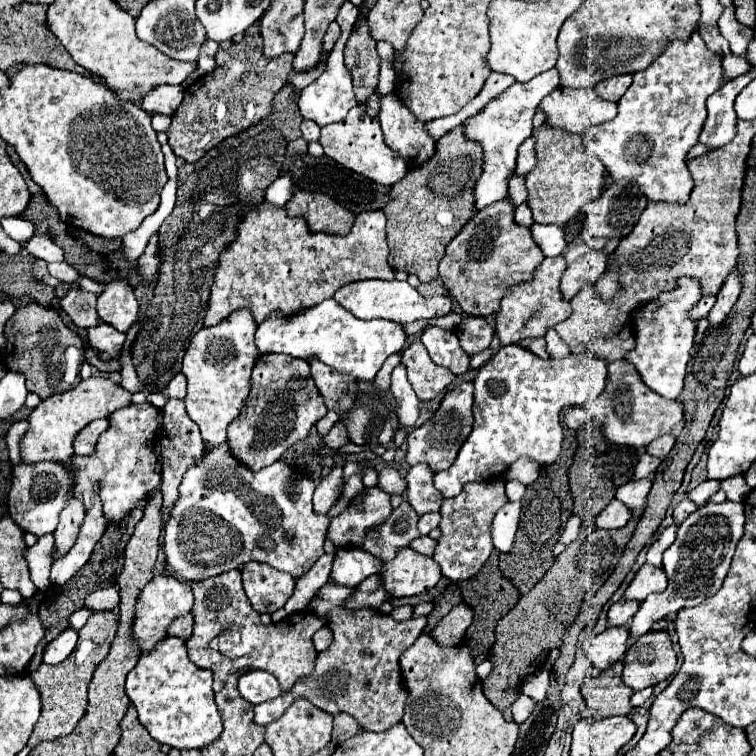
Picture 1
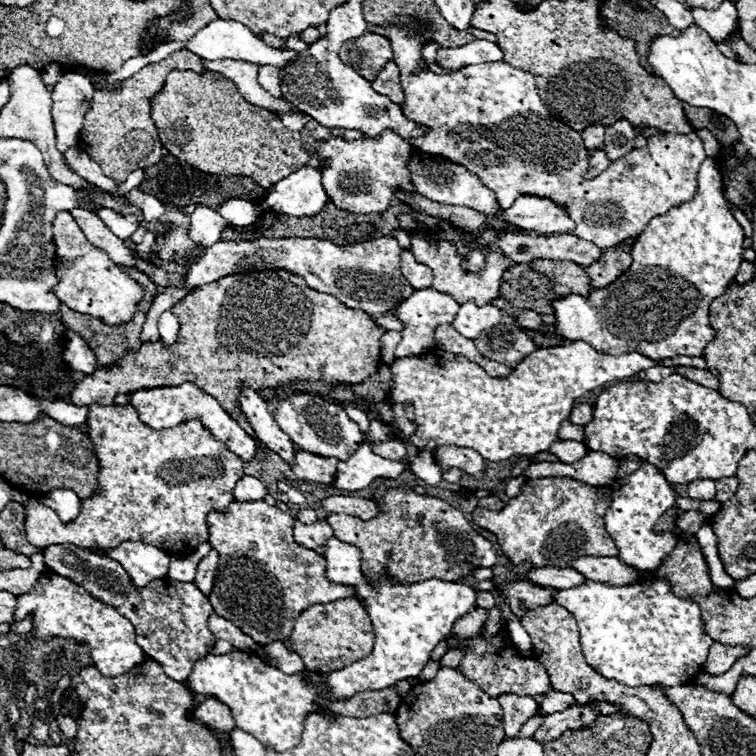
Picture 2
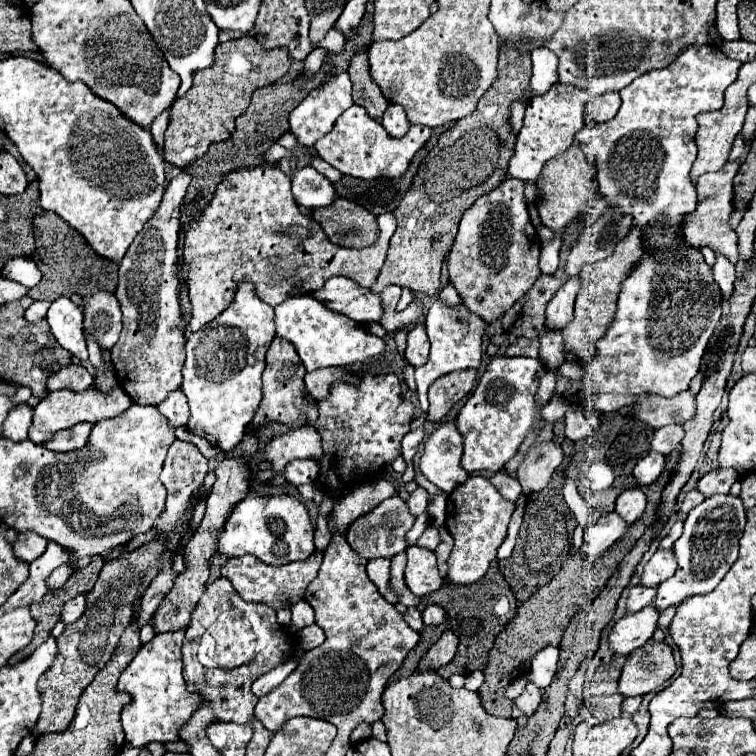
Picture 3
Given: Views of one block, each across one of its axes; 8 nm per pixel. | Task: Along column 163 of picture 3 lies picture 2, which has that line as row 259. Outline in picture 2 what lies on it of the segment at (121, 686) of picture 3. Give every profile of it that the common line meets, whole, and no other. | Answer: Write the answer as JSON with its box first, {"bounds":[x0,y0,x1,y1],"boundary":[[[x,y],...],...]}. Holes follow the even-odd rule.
{"bounds":[554,158,744,360],"boundary":[[[706,158],[698,172],[698,192],[690,202],[672,208],[666,216],[650,220],[648,228],[634,240],[632,266],[620,280],[602,290],[592,290],[590,298],[576,294],[554,302],[556,310],[556,334],[572,342],[584,340],[596,350],[606,354],[640,352],[648,358],[662,360],[672,356],[704,356],[706,346],[716,338],[716,330],[710,326],[710,304],[716,296],[726,292],[742,264],[744,230],[726,206],[722,174],[716,168],[714,158]]]}

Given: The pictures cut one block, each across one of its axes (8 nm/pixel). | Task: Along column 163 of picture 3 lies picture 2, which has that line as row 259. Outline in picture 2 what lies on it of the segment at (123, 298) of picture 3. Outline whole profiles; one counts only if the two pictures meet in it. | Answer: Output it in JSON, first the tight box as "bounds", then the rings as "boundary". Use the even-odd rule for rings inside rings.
{"bounds":[186,236,414,314],"boundary":[[[389,236],[350,246],[338,246],[330,240],[314,238],[258,238],[250,242],[218,242],[206,248],[194,264],[186,266],[186,278],[190,286],[202,286],[238,272],[286,270],[302,276],[310,288],[332,294],[350,308],[362,308],[370,314],[386,314],[388,310],[396,308],[400,300],[414,292],[400,272],[400,253],[401,247],[397,240]],[[362,266],[368,266],[370,272],[376,274],[364,274]]]}

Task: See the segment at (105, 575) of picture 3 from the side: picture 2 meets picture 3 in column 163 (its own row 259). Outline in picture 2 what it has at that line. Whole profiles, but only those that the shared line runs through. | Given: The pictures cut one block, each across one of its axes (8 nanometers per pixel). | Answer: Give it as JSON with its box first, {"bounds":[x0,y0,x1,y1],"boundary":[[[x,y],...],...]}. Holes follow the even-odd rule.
{"bounds":[500,258,592,316],"boundary":[[[538,258],[532,260],[530,264],[512,264],[504,272],[504,282],[500,286],[500,296],[508,300],[516,308],[530,308],[542,316],[552,316],[554,308],[552,302],[560,300],[568,294],[578,294],[578,296],[588,296],[592,290],[592,280],[584,272],[582,266],[566,260],[550,260],[550,258]]]}

